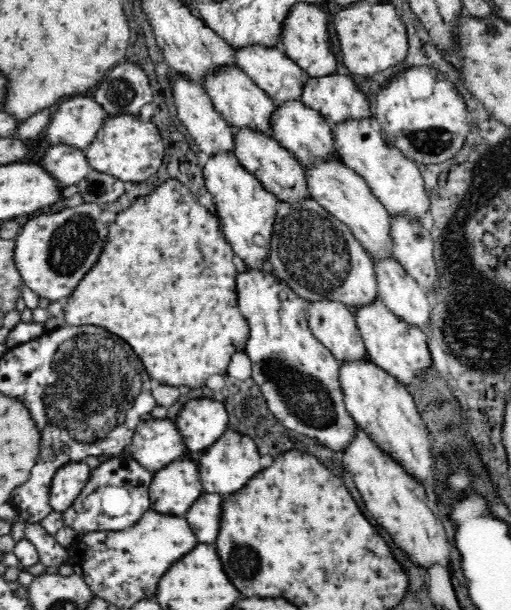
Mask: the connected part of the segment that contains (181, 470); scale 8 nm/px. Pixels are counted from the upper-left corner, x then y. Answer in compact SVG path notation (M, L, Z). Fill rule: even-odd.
M177 460L153 475L151 509L169 516L186 515L202 495L198 469L192 460Z

